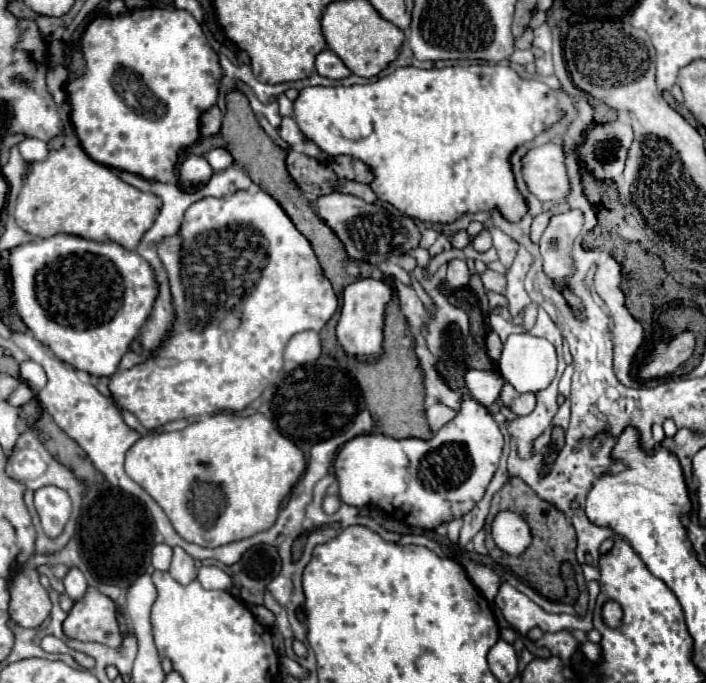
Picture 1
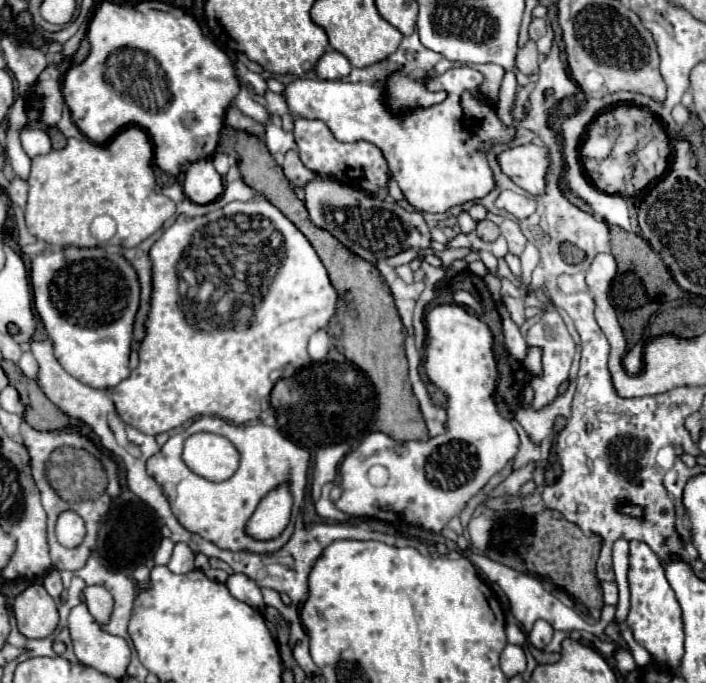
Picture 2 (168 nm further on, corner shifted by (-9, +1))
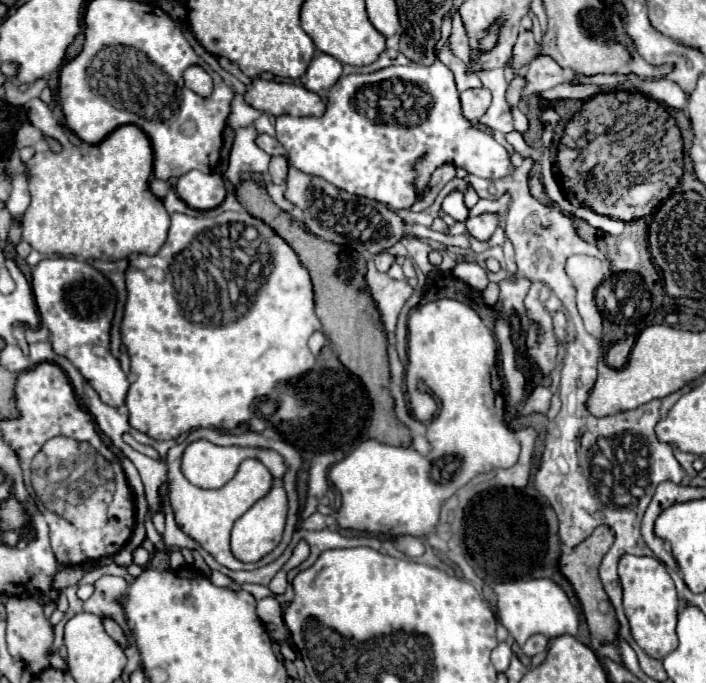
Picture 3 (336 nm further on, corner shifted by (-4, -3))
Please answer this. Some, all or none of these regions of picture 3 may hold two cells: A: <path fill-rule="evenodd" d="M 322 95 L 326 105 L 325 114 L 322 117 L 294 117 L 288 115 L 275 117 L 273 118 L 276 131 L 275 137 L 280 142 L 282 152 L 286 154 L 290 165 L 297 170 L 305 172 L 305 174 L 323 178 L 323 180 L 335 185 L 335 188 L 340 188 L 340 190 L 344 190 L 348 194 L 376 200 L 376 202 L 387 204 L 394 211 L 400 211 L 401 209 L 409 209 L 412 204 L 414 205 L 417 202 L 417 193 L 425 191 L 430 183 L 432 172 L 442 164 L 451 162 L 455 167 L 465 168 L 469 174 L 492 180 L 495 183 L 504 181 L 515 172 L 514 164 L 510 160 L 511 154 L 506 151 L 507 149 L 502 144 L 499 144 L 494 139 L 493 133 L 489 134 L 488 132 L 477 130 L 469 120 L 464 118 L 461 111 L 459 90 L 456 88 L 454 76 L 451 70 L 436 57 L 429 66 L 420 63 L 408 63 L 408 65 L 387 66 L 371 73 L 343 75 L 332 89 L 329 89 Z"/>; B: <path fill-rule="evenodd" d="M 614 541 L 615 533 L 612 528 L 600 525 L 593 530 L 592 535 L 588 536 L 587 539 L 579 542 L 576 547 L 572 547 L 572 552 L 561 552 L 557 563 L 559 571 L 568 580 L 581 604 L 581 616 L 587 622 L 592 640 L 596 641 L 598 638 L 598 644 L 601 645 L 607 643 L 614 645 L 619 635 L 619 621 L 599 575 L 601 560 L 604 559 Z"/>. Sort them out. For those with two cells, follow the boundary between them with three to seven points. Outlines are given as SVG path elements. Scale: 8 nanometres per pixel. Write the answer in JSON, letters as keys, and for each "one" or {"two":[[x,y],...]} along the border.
{"A":"one","B":"one"}

